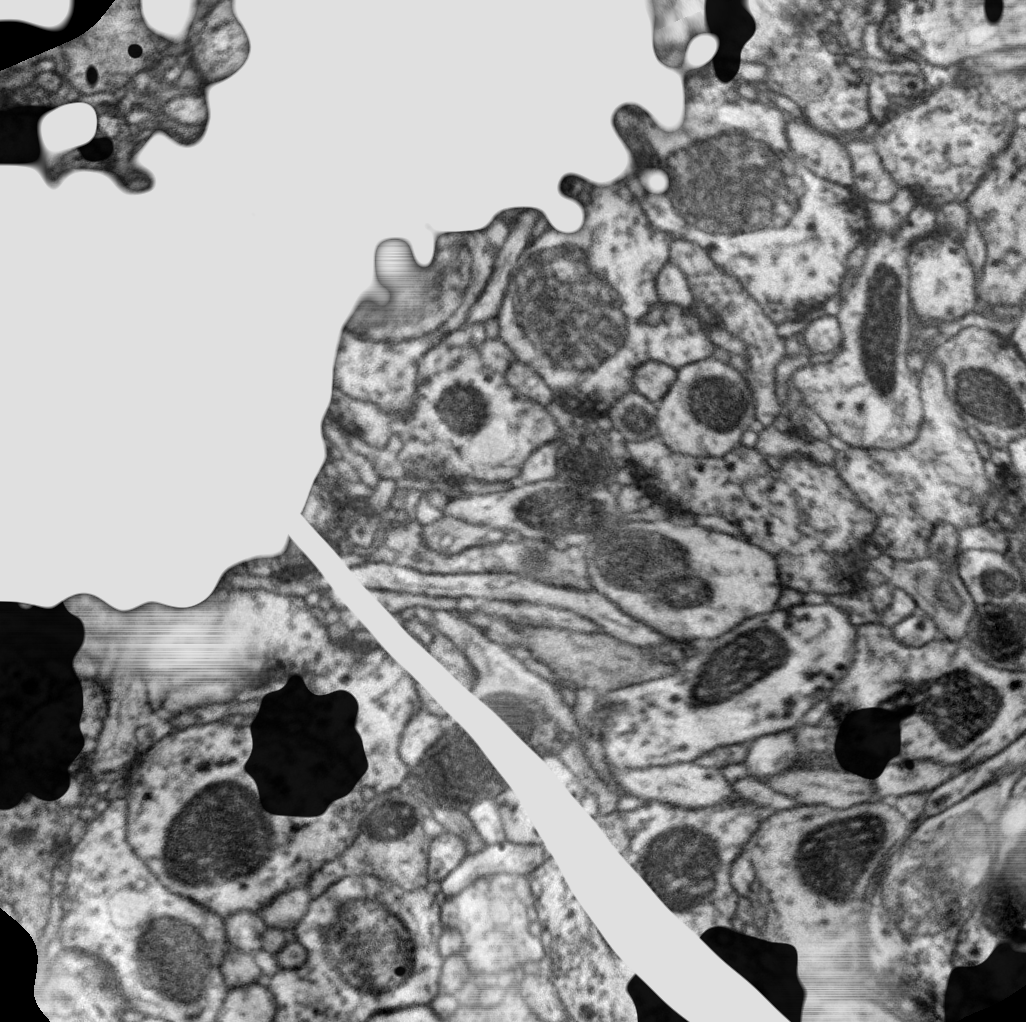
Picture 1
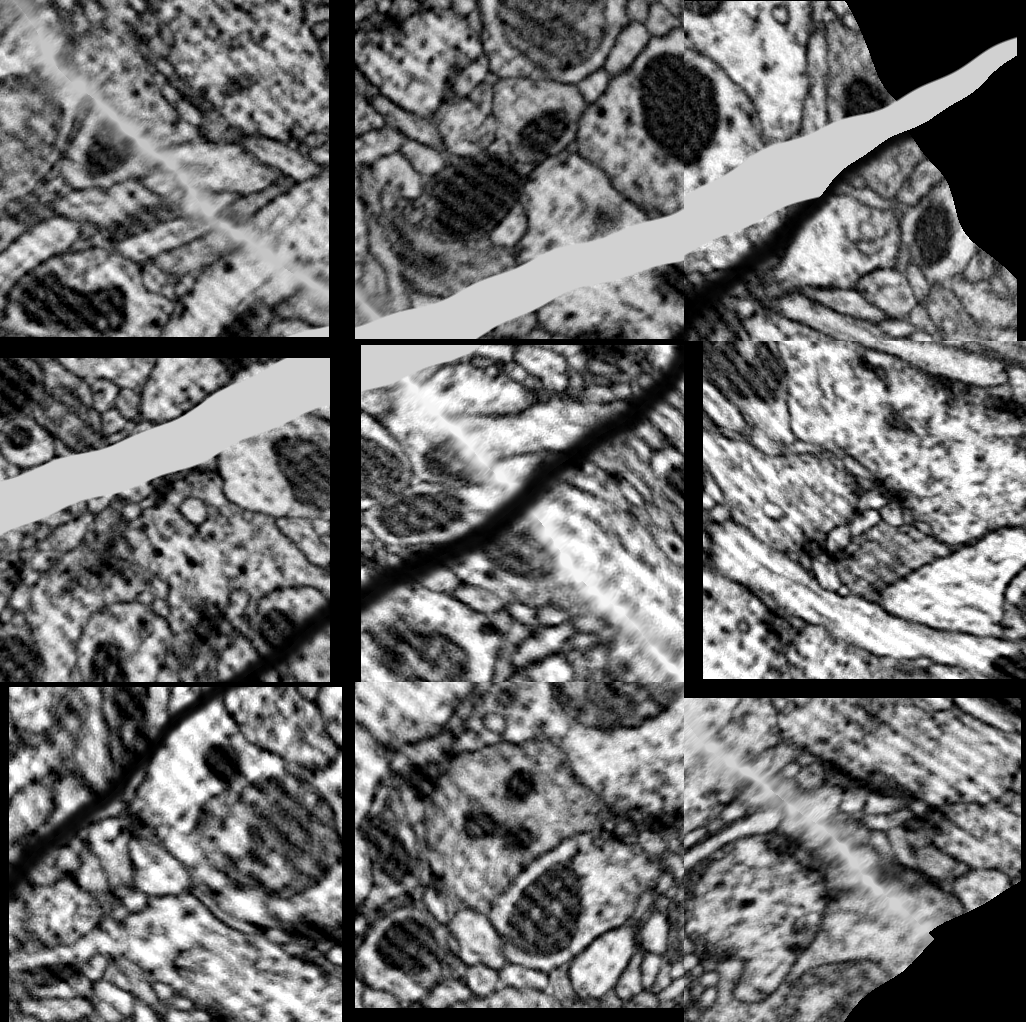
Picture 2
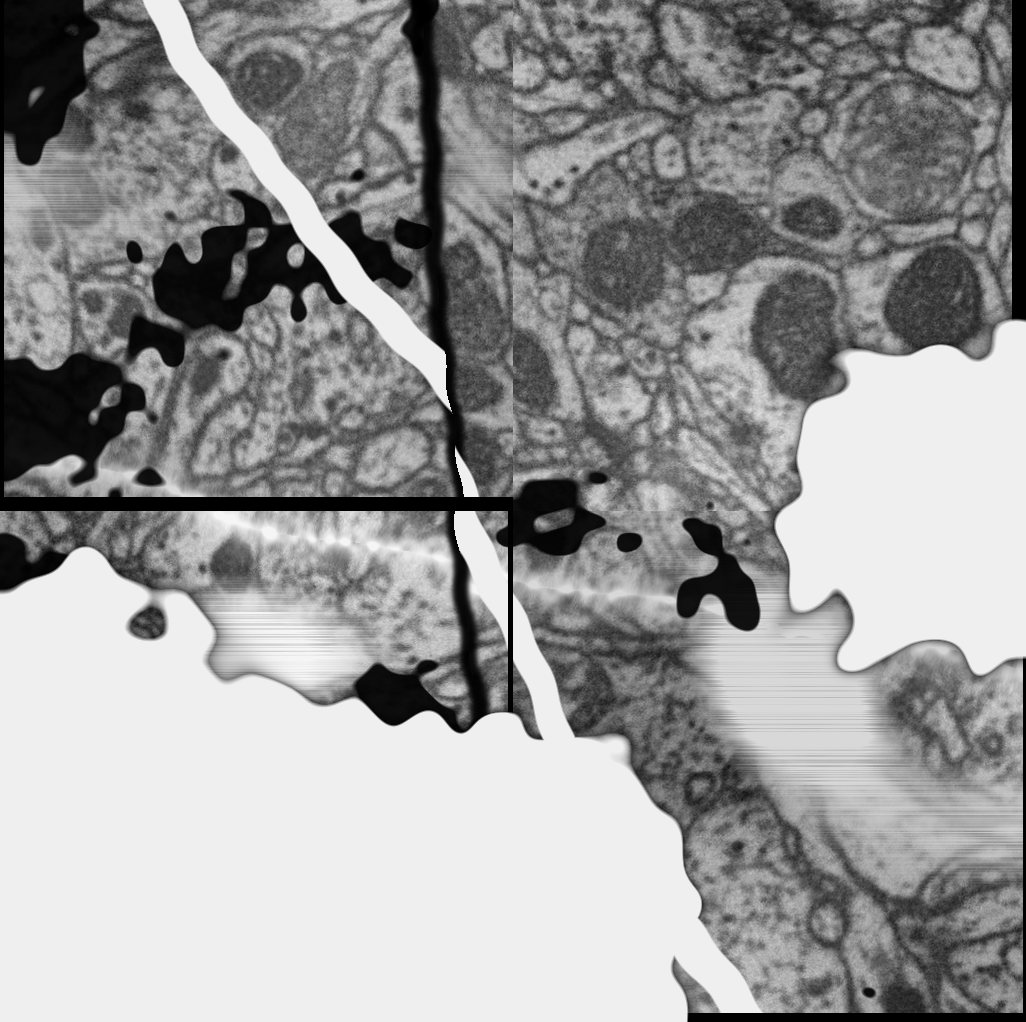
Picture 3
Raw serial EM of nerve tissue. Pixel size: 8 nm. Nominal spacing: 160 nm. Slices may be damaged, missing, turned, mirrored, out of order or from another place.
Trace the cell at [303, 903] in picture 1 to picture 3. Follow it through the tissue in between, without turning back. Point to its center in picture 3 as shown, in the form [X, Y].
[913, 234]

